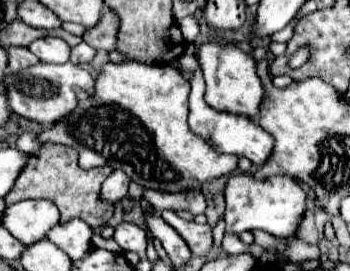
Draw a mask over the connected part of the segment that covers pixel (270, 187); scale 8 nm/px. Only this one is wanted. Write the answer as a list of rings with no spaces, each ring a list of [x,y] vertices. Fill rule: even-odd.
[[[234,173],[228,175],[226,187],[224,187],[224,199],[226,199],[226,233],[240,235],[248,229],[262,229],[266,233],[272,233],[276,237],[290,237],[296,233],[300,221],[306,213],[306,193],[296,183],[296,179],[288,175],[272,175],[266,179],[256,179],[250,173]]]

